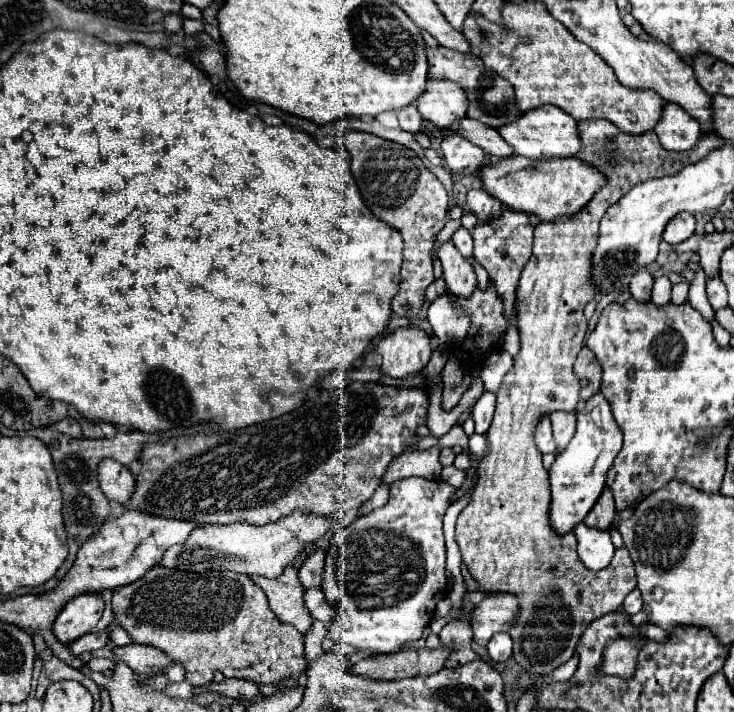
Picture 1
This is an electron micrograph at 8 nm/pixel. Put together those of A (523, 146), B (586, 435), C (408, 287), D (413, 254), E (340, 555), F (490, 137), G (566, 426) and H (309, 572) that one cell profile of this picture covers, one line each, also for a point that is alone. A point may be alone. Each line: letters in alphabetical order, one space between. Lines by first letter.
A
B
C D
E
F
G
H

